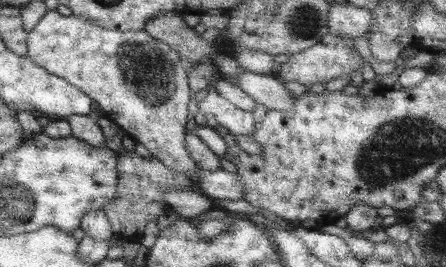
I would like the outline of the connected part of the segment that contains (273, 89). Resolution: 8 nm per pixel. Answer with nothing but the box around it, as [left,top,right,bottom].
[237,70,294,110]

